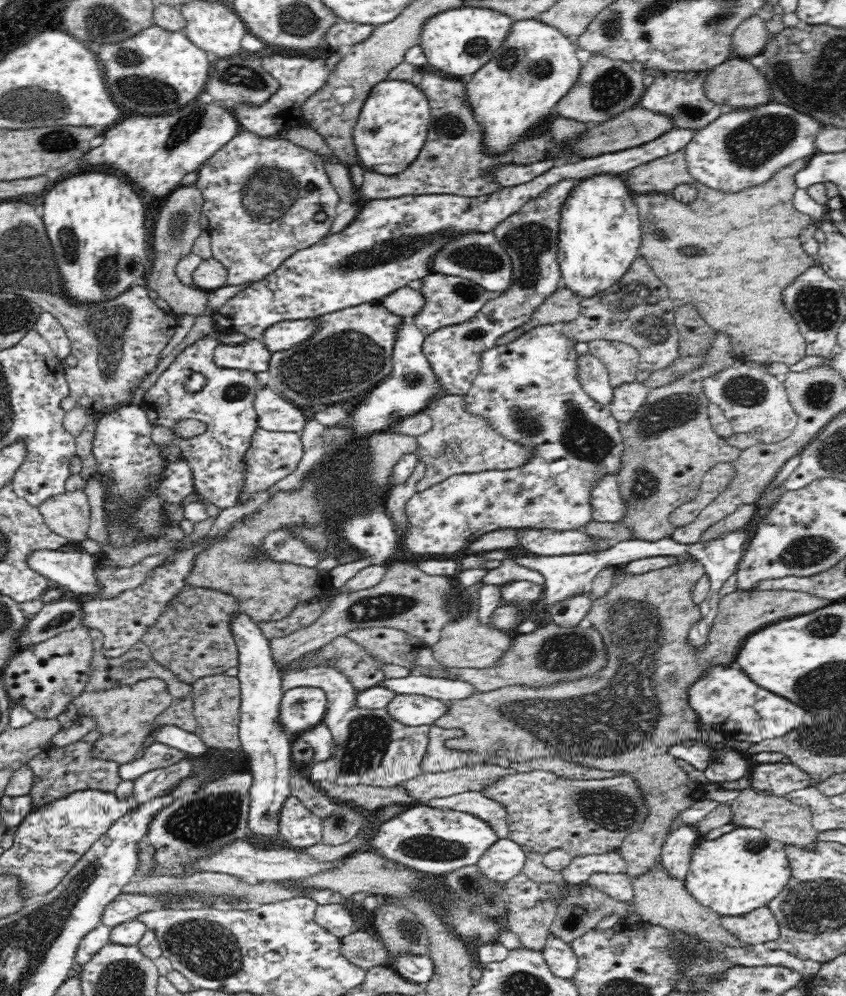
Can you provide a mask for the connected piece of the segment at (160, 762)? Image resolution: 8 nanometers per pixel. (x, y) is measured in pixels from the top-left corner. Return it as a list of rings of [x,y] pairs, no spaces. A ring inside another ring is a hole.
[[[151,742],[141,758],[119,765],[118,775],[120,775],[120,779],[122,780],[135,781],[138,777],[170,766],[171,764],[176,764],[176,762],[188,756],[189,754],[186,752],[174,747],[163,743]]]

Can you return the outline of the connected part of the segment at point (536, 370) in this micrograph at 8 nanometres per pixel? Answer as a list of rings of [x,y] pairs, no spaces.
[[[555,325],[536,326],[532,330],[522,334],[520,338],[516,338],[514,342],[504,343],[504,345],[496,345],[491,349],[482,352],[480,357],[480,372],[472,381],[470,391],[464,395],[467,403],[467,412],[473,416],[484,418],[493,430],[505,436],[507,440],[516,442],[520,445],[528,445],[535,450],[535,454],[531,460],[524,464],[521,468],[511,470],[488,470],[482,473],[473,474],[456,474],[446,478],[442,482],[430,486],[422,492],[417,492],[408,499],[405,506],[405,516],[407,516],[408,530],[406,536],[401,541],[406,544],[408,550],[414,554],[454,554],[460,550],[469,548],[469,544],[478,540],[480,536],[490,532],[502,529],[550,529],[556,532],[572,531],[584,529],[586,524],[593,520],[592,505],[590,505],[590,490],[592,486],[607,475],[617,475],[623,468],[624,443],[621,436],[622,424],[619,424],[609,410],[609,406],[599,404],[596,400],[583,390],[580,381],[578,381],[578,353],[574,349],[575,341],[560,333]]]

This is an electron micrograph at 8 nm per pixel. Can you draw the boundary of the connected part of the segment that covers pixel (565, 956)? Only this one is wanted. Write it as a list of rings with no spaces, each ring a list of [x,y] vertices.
[[[549,934],[546,959],[554,975],[571,979],[578,970],[578,957],[569,944],[553,934]]]

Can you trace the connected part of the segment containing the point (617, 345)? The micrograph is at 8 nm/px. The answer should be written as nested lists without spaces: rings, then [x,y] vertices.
[[[592,340],[588,353],[599,358],[608,369],[610,385],[613,387],[636,381],[639,352],[633,346],[618,341]]]

